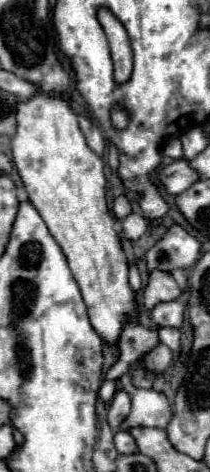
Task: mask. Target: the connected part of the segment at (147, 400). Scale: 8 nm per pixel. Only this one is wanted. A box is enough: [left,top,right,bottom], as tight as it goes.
[119,373,171,431]

